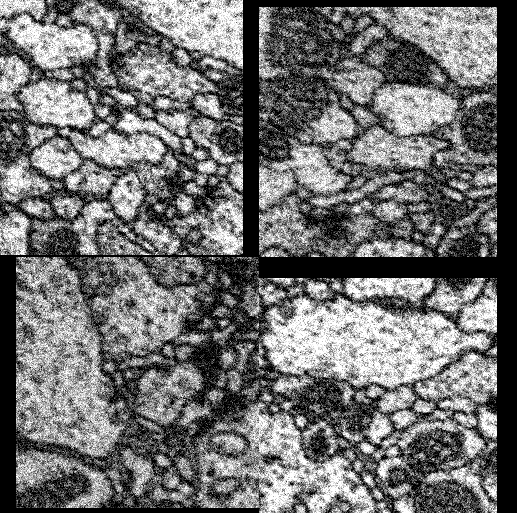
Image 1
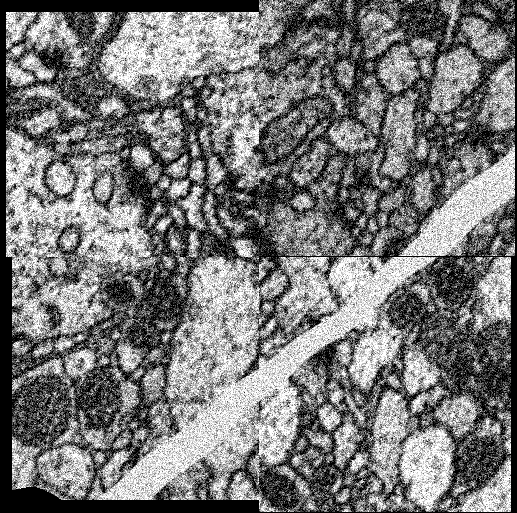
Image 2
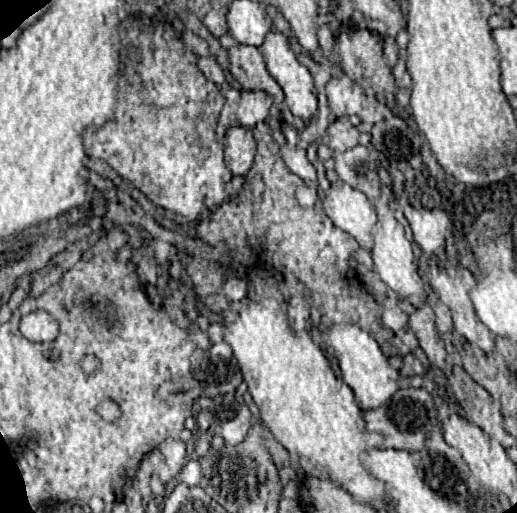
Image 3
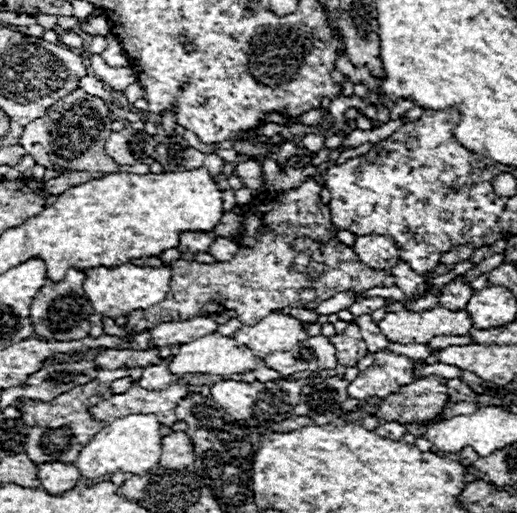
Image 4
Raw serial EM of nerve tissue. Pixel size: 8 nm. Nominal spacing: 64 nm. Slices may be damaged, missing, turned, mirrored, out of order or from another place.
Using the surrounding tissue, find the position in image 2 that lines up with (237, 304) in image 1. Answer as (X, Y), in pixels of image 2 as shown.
(235, 209)

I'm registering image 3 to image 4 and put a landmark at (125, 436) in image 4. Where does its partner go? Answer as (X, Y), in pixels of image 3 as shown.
(504, 317)

